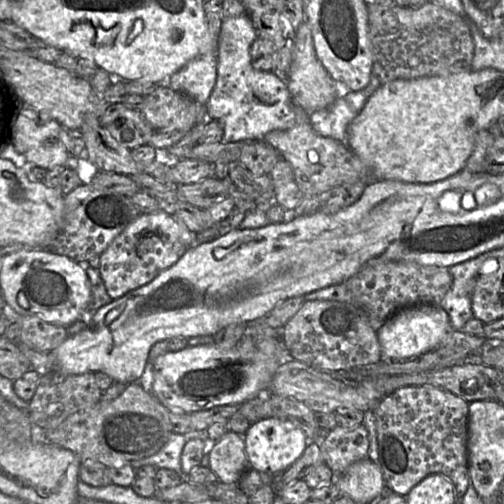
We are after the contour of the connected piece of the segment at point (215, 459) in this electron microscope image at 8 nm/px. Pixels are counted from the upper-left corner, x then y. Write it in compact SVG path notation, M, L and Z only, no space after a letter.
M229 431L221 437L209 453L209 468L219 481L237 483L249 468L243 436Z

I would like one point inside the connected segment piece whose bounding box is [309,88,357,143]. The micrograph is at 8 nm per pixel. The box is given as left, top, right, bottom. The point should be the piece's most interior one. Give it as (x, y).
(333, 121)

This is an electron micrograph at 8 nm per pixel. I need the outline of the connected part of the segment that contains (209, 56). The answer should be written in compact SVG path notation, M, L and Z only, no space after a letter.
M222 7L221 13L205 12L205 18L210 33L210 50L190 60L165 82L171 89L190 96L201 105L207 103L216 82Z

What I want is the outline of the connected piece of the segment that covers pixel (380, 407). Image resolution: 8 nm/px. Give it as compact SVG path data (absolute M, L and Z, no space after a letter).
M431 384L405 386L385 395L372 411L376 420L379 464L385 480L386 488L388 488L391 492L395 492L402 496L407 496L409 491L426 476L433 473L440 473L452 482L459 500L459 498L465 494L469 484L471 483L468 470L467 452L468 407L469 403L461 397Z

